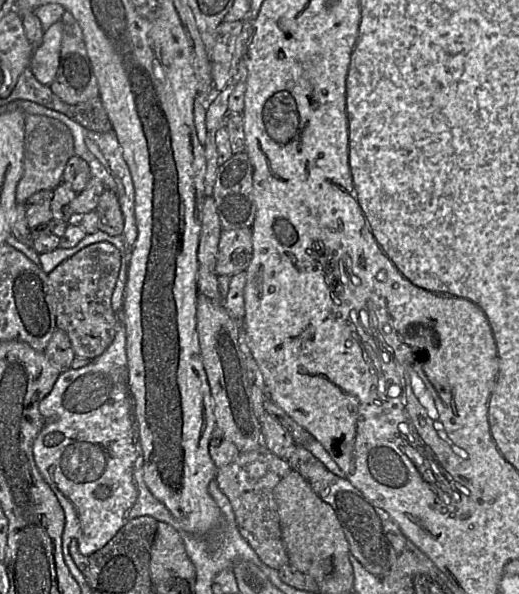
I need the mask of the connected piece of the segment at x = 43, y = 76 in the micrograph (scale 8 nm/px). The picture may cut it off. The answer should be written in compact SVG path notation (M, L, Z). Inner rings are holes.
M54 23L45 30L42 43L34 49L29 70L43 85L50 86L55 79L60 57L62 24Z

